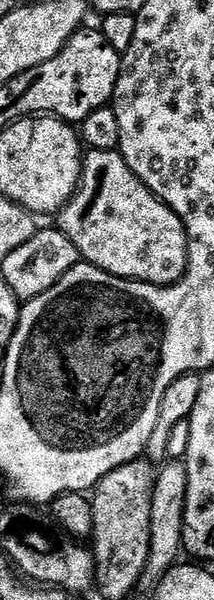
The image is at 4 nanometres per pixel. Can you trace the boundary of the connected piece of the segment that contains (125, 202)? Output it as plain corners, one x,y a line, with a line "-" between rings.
119,149
88,150
85,153
80,187
64,205
59,218
59,225
70,244
78,248
81,259
116,278
148,282
152,286
172,286
188,271
188,231
182,220
161,198
150,192
148,185
126,164

